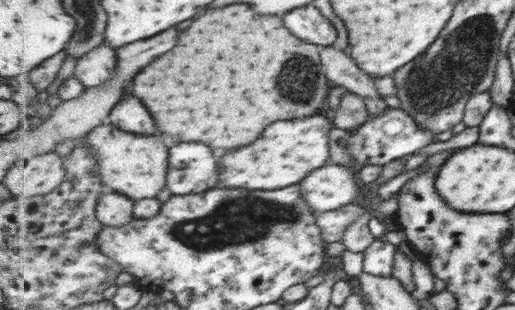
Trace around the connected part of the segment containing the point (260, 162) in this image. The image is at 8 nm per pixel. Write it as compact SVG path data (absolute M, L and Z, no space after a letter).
M319 113L303 121L301 119L281 121L267 127L267 131L263 131L259 141L229 151L219 159L219 178L223 181L219 183L220 187L273 191L301 183L303 177L307 178L313 171L330 163L329 131L333 127L332 117Z

